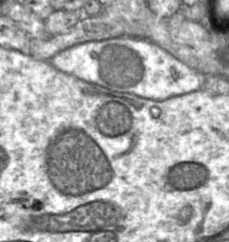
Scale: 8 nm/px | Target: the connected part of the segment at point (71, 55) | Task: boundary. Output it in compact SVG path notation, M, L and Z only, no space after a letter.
M130 36L76 44L58 52L48 62L60 72L85 82L153 100L165 100L197 91L202 88L205 77L157 44Z

